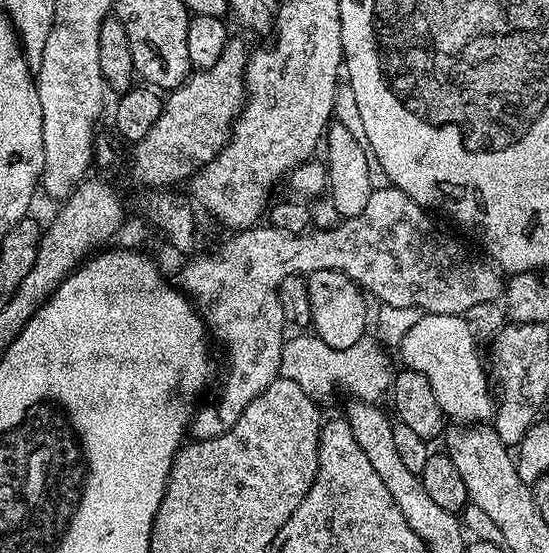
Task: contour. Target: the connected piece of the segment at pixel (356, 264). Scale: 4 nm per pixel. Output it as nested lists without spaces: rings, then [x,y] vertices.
[[[390,186],[373,190],[367,207],[358,216],[342,218],[334,227],[325,227],[322,231],[310,229],[296,235],[268,225],[258,225],[236,232],[232,236],[234,239],[222,245],[221,255],[194,254],[190,258],[194,259],[181,271],[180,286],[201,312],[212,338],[225,346],[225,363],[229,366],[229,372],[225,375],[225,388],[221,391],[217,407],[201,405],[196,408],[191,420],[192,438],[210,439],[227,433],[231,425],[239,421],[243,409],[247,409],[247,405],[251,405],[251,401],[255,401],[255,397],[259,397],[271,381],[279,378],[280,355],[287,340],[287,324],[277,292],[279,285],[283,285],[283,277],[308,277],[319,270],[341,271],[351,277],[362,292],[370,296],[373,294],[378,304],[418,307],[423,313],[431,315],[464,316],[473,305],[498,302],[503,295],[502,272],[492,262],[484,258],[476,259],[459,240],[444,235],[433,224],[432,217],[426,208],[407,197],[407,193]]]

